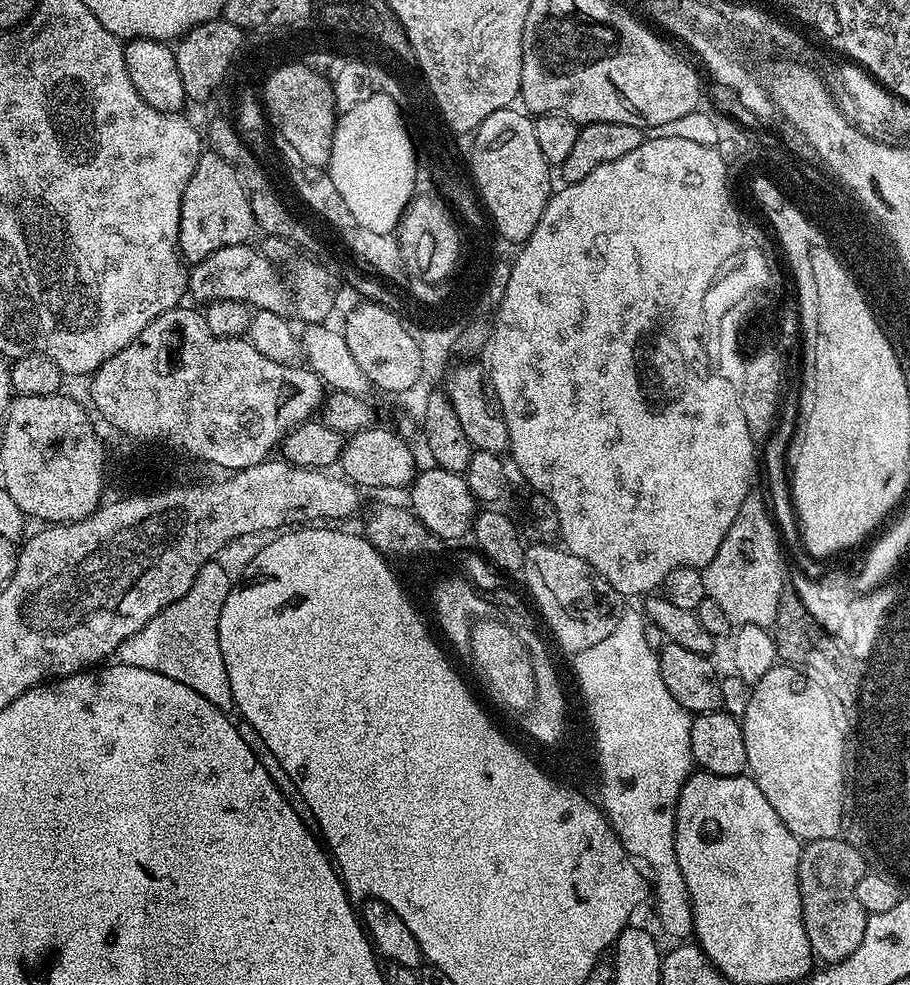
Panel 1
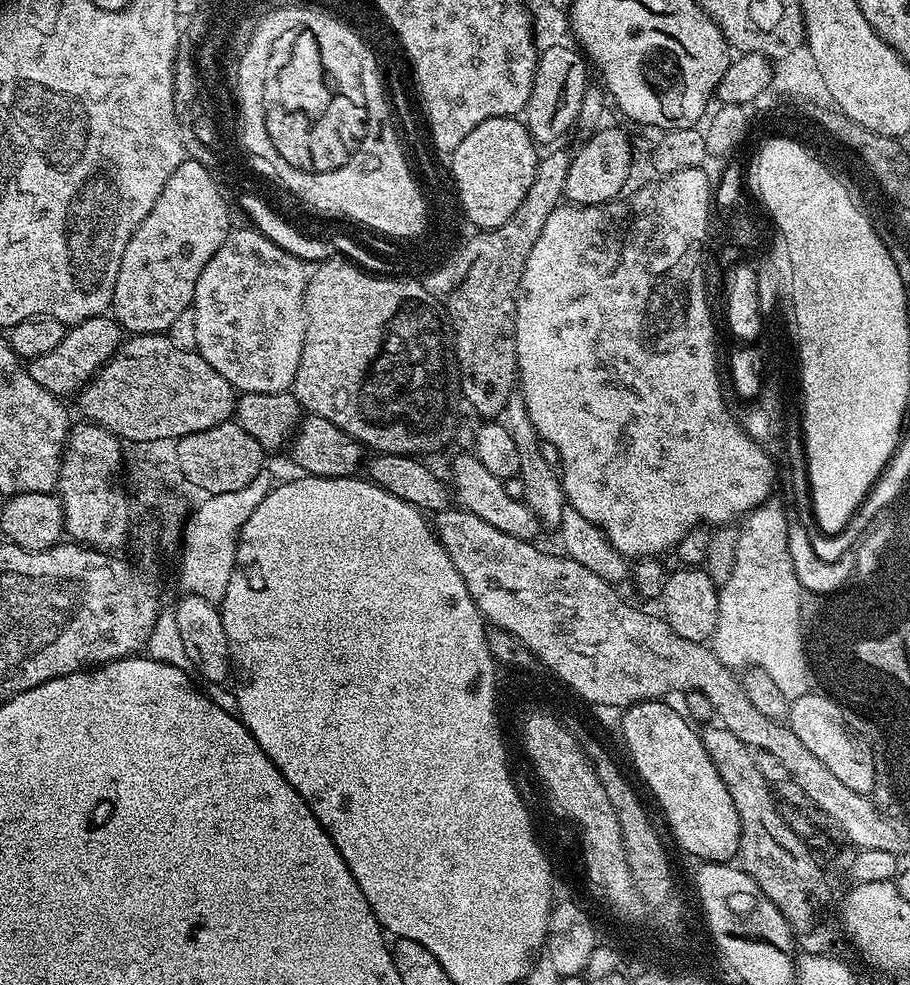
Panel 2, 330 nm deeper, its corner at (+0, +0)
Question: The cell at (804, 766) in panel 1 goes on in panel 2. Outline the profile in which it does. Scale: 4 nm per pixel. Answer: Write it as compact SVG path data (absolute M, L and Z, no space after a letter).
M814 690L791 701L787 723L799 740L843 783L858 794L867 796L874 790L874 754L872 746L844 721L845 709L831 695Z

